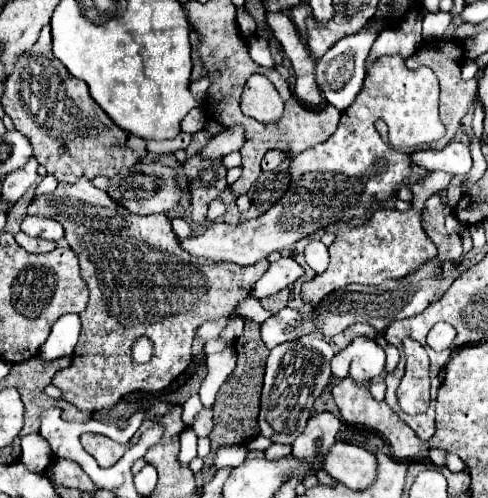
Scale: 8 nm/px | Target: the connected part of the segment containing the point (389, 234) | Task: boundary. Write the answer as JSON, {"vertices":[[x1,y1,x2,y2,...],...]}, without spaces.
{"vertices":[[431,172,411,186,411,192,415,196,411,210,397,212,381,208,365,226,339,228,337,240,329,246,331,264,323,274,317,274,313,280,303,284,303,300,311,306,317,306,327,294,351,282,377,286,389,278,403,278,417,266,421,266,425,260,433,258,437,254,437,246,421,228,421,212,425,200,435,192,446,189,452,178,453,176,445,172]]}

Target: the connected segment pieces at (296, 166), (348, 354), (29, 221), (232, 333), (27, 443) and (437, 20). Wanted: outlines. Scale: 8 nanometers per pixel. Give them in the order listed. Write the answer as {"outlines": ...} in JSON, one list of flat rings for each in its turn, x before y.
{"outlines":[[[401,56,379,58,367,72,365,84,355,102,343,110,337,132,327,142,317,144,309,152,291,160,291,184,279,202,255,220,241,224,213,222,203,234,179,240,181,248,195,258,249,266,267,260,271,252,289,248,329,224,351,220,355,216,365,218,373,206,393,198,397,188,409,180,413,170,409,154,373,160,383,154,379,150,381,136,375,130,375,120,387,120,387,106,439,106,439,80,427,67,407,68]],[[355,336,349,346,333,356,331,370,335,378,353,378,355,382,369,382,385,368,385,350,369,336]],[[25,216,23,224,21,224,21,230,27,232,29,236,55,240,55,242,63,236,63,228,61,228,61,224,57,224,57,220,39,218,39,216]],[[233,318,233,320,225,326,225,330,221,332,221,340,225,340,225,342,231,344,241,332,243,332,243,320,241,320,241,318]],[[29,434,21,440,21,448,23,448,21,462,27,466,27,470,35,474,43,474,53,458,49,444,41,440,39,434]],[[437,12,437,14,425,14,423,18,423,40,439,40,447,26,453,22,453,14,449,12]]]}

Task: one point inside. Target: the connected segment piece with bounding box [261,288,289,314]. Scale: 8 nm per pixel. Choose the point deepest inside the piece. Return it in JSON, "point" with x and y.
{"point":[274,303]}

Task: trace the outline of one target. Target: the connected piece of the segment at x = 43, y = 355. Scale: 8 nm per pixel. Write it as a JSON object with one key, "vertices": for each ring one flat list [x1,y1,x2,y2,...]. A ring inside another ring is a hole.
{"vertices":[[65,314,61,316,51,330,51,336,41,346,39,358,41,360,55,360,63,356,71,356,73,348,77,346,81,334,81,320,79,314]]}

